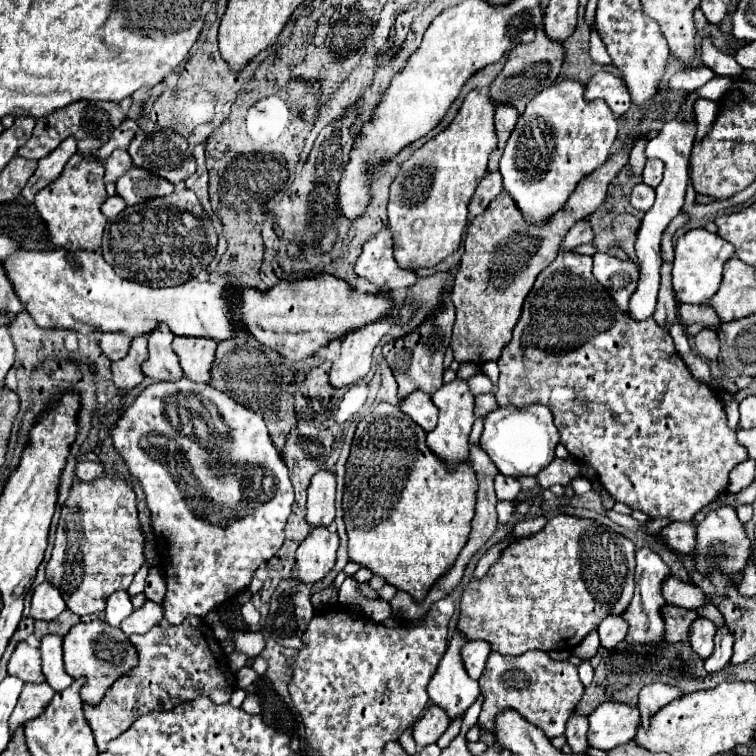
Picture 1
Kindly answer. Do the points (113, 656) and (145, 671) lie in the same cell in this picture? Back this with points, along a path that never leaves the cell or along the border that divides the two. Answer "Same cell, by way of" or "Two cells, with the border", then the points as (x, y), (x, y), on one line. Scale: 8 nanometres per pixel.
Two cells, with the border (83, 703), (100, 703), (108, 688), (120, 676), (127, 675), (132, 668), (137, 666), (137, 652), (134, 646), (132, 646), (129, 637)

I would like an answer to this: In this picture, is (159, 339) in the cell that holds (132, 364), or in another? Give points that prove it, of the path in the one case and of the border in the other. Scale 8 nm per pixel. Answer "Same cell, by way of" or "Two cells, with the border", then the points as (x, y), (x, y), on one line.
Two cells, with the border (145, 375), (142, 372), (142, 364), (148, 357), (146, 335)

